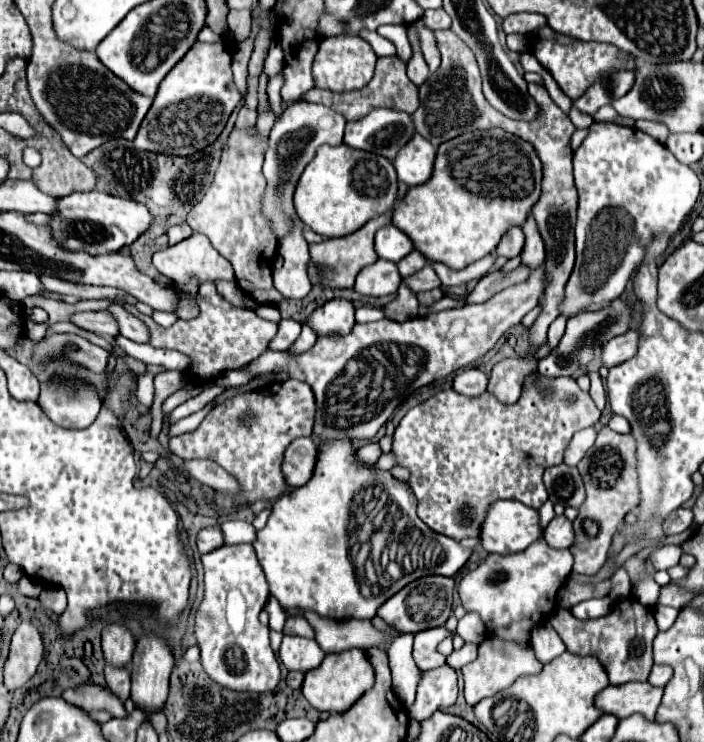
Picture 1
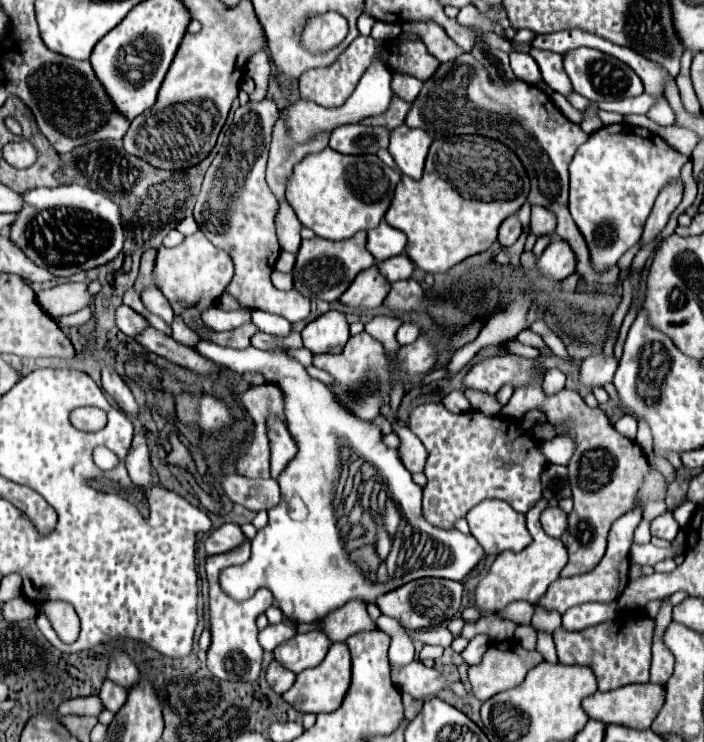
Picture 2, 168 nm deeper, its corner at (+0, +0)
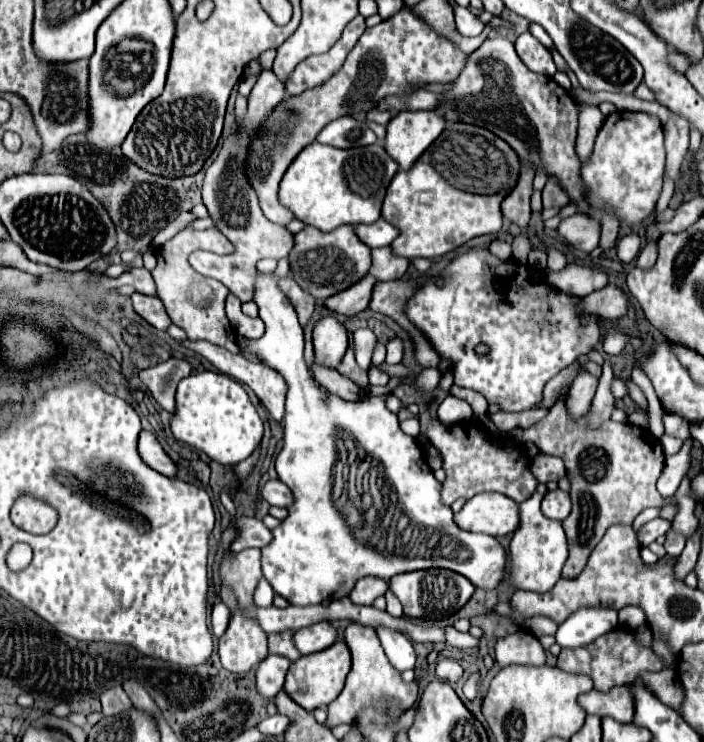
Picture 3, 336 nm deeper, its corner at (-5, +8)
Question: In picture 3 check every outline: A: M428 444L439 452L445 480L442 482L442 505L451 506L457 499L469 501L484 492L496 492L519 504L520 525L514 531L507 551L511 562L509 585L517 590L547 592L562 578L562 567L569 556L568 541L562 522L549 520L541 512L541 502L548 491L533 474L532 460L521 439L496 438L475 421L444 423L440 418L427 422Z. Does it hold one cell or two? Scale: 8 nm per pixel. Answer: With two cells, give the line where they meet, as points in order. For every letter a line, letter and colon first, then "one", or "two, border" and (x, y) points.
A: two, border (539, 483), (532, 494), (519, 504)

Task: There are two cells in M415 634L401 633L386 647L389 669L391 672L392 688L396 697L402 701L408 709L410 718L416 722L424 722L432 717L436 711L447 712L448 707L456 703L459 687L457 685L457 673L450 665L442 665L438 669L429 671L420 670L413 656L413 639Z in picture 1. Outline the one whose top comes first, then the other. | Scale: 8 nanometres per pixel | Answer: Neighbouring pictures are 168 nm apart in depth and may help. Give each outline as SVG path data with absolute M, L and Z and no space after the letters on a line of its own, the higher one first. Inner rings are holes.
M410 632L401 633L386 647L394 694L407 709L415 701L422 678L422 670L416 665L413 656L414 637L415 634Z
M447 664L423 671L415 701L408 708L410 718L424 722L436 711L447 712L448 707L456 703L459 694L456 675L455 669Z

